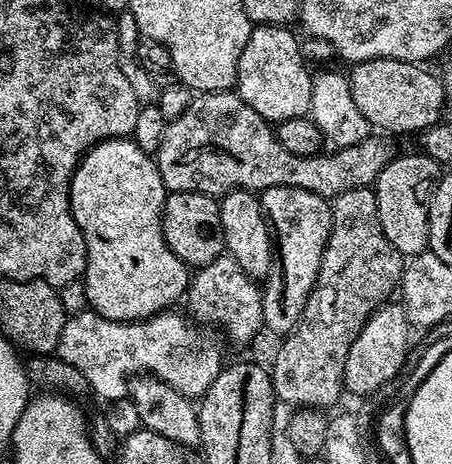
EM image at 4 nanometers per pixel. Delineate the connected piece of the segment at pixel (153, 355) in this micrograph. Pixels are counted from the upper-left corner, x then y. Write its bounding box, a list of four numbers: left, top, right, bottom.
[58,310,222,402]

